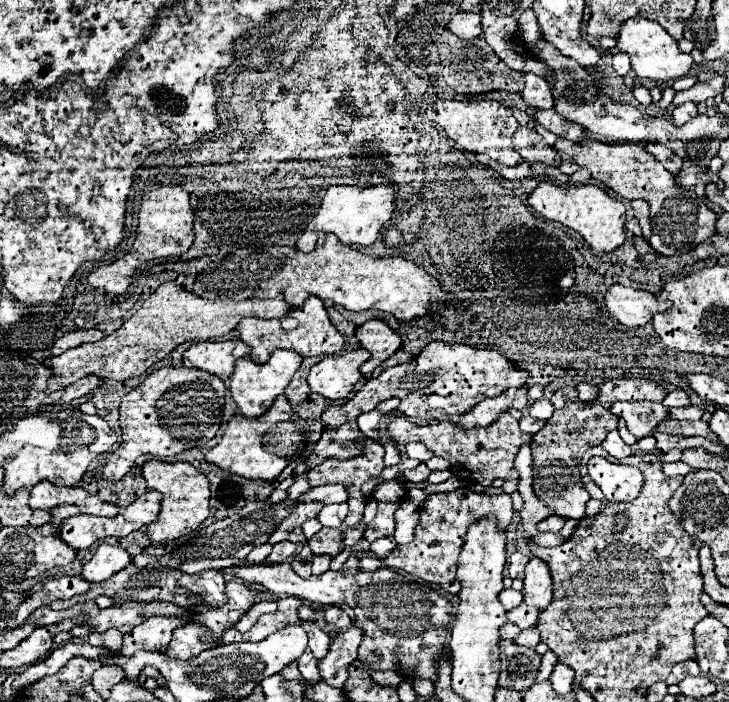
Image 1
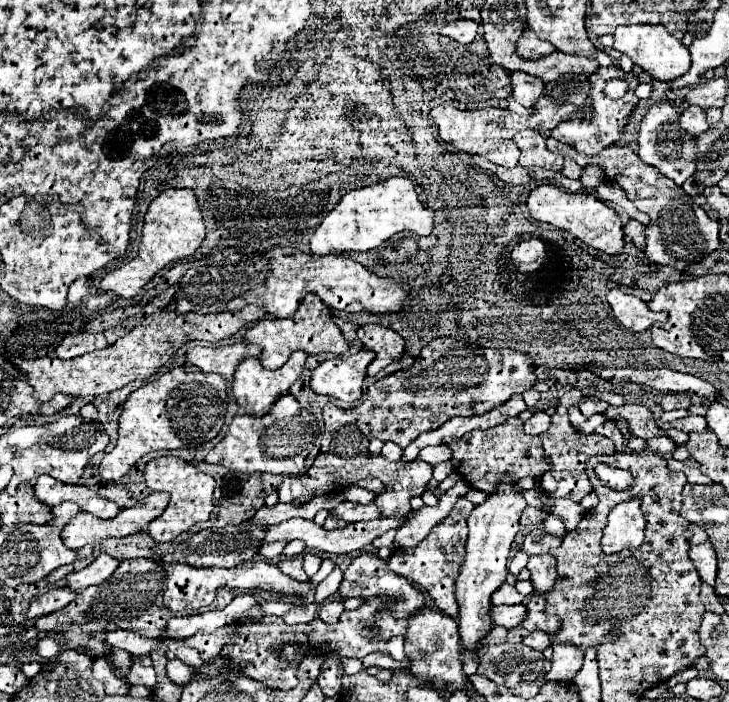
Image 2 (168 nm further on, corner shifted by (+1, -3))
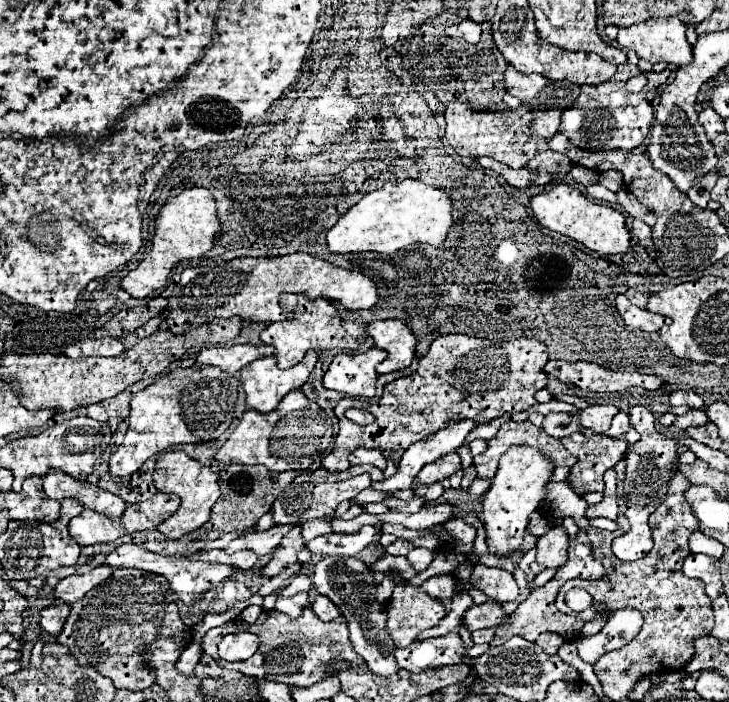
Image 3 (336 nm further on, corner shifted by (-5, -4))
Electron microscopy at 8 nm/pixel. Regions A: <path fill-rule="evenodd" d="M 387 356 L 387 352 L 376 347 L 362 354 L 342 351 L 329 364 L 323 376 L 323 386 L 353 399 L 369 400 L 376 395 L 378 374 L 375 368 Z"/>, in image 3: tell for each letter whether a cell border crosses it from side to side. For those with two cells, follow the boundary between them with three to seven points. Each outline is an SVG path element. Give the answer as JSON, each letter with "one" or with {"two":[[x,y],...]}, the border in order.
{"A":"one"}

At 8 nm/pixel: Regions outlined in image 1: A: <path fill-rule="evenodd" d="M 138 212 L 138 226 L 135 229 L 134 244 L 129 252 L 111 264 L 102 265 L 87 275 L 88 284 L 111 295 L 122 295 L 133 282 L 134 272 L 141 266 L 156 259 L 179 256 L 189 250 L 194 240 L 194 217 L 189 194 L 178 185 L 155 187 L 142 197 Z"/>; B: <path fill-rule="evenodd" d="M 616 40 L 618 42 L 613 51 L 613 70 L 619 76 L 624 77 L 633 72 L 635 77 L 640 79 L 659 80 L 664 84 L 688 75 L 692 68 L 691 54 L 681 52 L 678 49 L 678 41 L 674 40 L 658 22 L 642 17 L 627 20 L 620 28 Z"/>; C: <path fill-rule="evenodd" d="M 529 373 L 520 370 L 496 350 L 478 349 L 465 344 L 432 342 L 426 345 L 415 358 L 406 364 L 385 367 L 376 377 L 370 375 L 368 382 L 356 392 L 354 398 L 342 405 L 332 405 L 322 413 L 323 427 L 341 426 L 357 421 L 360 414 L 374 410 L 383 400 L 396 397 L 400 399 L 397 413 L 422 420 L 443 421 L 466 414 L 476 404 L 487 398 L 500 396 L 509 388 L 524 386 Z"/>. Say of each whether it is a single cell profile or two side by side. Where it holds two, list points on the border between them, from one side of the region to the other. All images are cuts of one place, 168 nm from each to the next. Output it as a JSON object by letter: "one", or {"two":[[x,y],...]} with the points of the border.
{"A":"one","B":{"two":[[613,52],[625,51],[629,55],[630,69],[632,71]]},"C":"one"}

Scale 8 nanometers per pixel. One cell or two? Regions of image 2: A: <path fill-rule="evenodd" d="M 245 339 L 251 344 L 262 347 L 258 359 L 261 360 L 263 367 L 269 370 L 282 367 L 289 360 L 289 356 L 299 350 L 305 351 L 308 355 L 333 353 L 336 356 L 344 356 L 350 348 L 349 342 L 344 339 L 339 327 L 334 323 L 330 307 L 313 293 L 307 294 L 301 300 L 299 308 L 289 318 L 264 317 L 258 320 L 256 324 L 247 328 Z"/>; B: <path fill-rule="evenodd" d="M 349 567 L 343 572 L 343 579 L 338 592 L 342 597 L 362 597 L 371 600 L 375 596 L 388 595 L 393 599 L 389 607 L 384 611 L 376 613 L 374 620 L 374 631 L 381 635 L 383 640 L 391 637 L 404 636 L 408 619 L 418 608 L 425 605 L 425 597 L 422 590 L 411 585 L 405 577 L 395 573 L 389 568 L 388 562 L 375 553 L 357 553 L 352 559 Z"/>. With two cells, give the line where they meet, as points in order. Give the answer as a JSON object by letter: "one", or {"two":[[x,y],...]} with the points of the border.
{"A":"one","B":"one"}

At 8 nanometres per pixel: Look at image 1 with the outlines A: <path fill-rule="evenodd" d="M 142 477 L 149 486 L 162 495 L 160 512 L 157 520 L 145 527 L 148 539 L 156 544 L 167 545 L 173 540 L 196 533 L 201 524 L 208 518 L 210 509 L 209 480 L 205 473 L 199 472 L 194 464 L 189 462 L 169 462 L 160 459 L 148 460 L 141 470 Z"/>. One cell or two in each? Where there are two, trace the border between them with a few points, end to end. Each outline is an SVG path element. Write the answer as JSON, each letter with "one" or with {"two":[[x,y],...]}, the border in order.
{"A":"one"}

